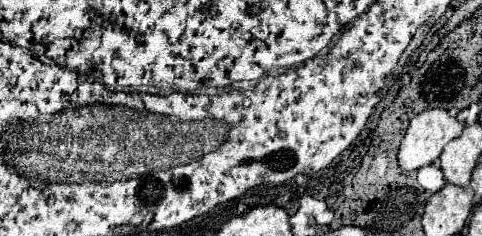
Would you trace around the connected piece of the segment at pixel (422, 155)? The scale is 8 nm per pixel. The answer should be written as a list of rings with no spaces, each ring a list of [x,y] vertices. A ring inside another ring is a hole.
[[[446,108],[426,110],[410,120],[398,150],[398,164],[402,170],[418,170],[440,158],[446,142],[460,136],[464,122],[450,116]]]

